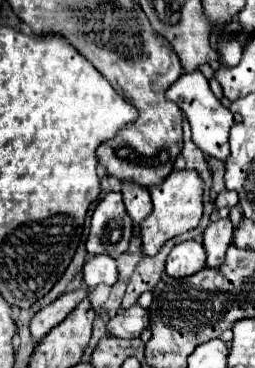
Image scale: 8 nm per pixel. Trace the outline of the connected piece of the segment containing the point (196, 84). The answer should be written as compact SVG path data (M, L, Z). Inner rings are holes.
M198 71L198 73L184 73L174 85L170 85L170 89L166 91L166 97L174 103L178 103L178 107L184 111L190 127L192 127L192 141L204 151L204 155L208 157L216 157L220 161L226 161L230 157L230 149L228 149L228 133L232 129L232 125L236 123L234 115L214 97L214 93L208 87L208 79Z

